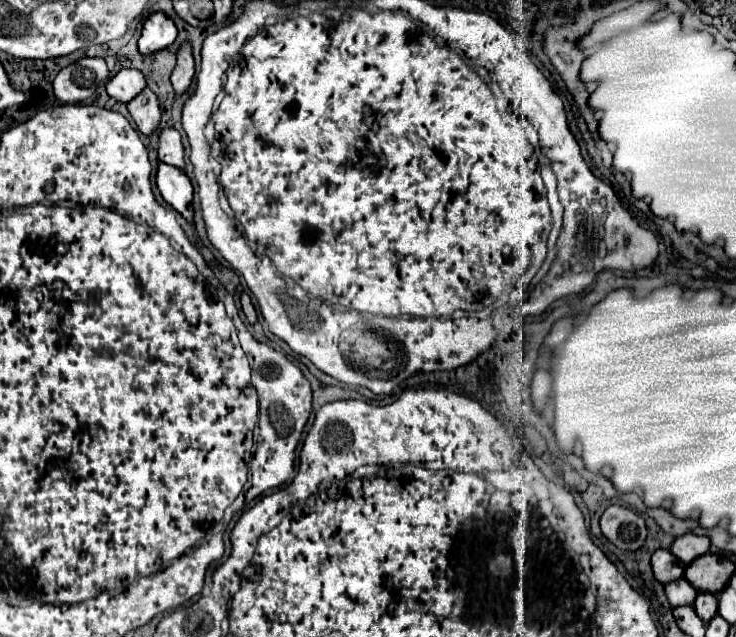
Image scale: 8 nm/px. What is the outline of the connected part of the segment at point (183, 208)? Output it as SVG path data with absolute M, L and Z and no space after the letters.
M159 162L157 170L157 188L163 196L163 200L175 208L189 224L193 222L193 186L185 172L177 168L169 168L167 164Z

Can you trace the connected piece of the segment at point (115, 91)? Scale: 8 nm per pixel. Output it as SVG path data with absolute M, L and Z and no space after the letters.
M125 68L119 74L115 74L113 78L109 78L107 82L107 94L111 98L115 98L117 102L127 104L129 100L133 100L133 96L141 94L145 90L145 78L139 70L131 70Z

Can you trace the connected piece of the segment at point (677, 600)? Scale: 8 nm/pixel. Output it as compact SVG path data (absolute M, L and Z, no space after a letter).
M675 580L675 584L665 584L665 594L673 608L677 606L693 606L697 598L697 590L685 580Z

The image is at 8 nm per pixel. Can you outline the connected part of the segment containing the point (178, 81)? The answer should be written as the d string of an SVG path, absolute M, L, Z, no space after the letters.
M183 44L179 54L177 54L177 68L173 70L171 74L171 84L173 84L173 90L177 96L185 94L187 88L191 86L191 80L193 80L193 56L191 56L191 46L189 44Z

